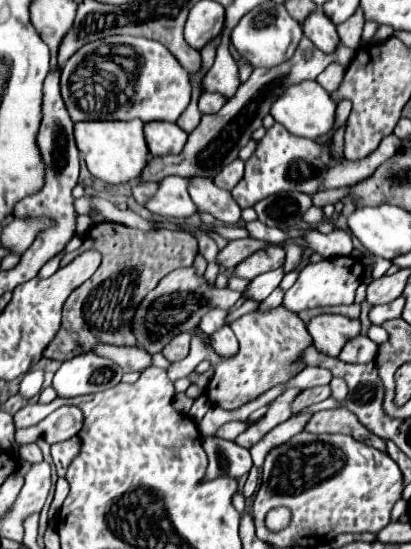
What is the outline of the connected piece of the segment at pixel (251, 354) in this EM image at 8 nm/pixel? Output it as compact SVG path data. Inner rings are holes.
M283 305L277 309L265 311L265 313L259 313L259 311L247 313L239 319L235 319L231 323L231 329L239 341L239 351L233 357L219 357L209 343L205 343L197 335L193 335L189 357L185 357L179 363L173 363L171 369L167 371L171 381L187 377L189 373L193 373L193 369L201 361L207 359L211 363L211 367L215 369L213 379L207 383L207 389L205 389L207 399L215 407L221 407L225 411L235 411L241 405L253 401L255 397L261 397L269 389L291 381L305 369L301 355L307 347L313 345L313 339L307 333L305 323L295 313L287 313L287 309L283 309Z

